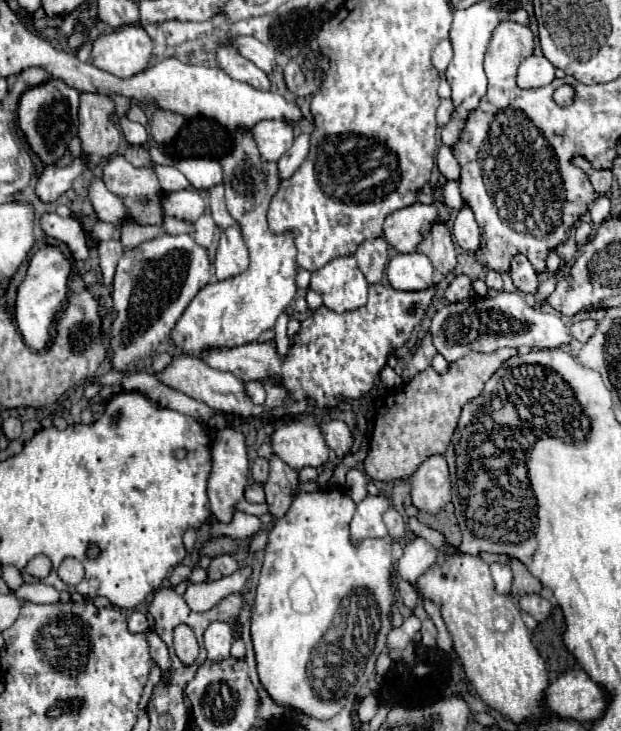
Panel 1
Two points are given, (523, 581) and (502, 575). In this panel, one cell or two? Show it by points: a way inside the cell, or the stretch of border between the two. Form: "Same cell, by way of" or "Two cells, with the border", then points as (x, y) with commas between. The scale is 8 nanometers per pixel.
Two cells, with the border (489, 564), (501, 563), (502, 565), (506, 565), (506, 567), (509, 567), (512, 570), (513, 583), (511, 586), (511, 594)

